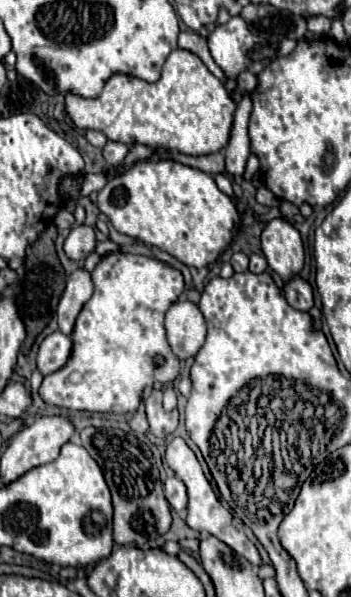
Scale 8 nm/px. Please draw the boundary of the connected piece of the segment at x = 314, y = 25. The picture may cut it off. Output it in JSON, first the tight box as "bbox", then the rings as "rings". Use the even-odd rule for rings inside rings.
{"bbox":[307,16,331,34],"rings":[[[323,16],[307,18],[307,30],[313,34],[329,34],[329,28],[331,28],[331,18],[323,18]]]}

